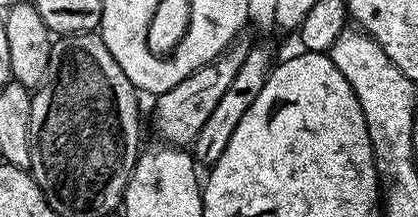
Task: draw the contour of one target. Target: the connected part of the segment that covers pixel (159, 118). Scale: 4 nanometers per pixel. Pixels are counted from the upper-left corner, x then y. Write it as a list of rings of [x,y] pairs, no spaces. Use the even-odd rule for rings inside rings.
[[[245,35],[238,37],[228,49],[219,54],[213,64],[205,65],[199,71],[187,75],[187,79],[183,79],[183,83],[175,83],[171,91],[156,94],[153,121],[157,124],[158,131],[165,136],[162,137],[164,144],[174,147],[192,146],[199,131],[203,131],[203,123],[211,119],[219,99],[223,99],[227,87],[231,87],[235,75],[239,75],[239,67],[243,67],[243,59],[247,59],[251,48],[251,41],[248,41],[247,37]]]

